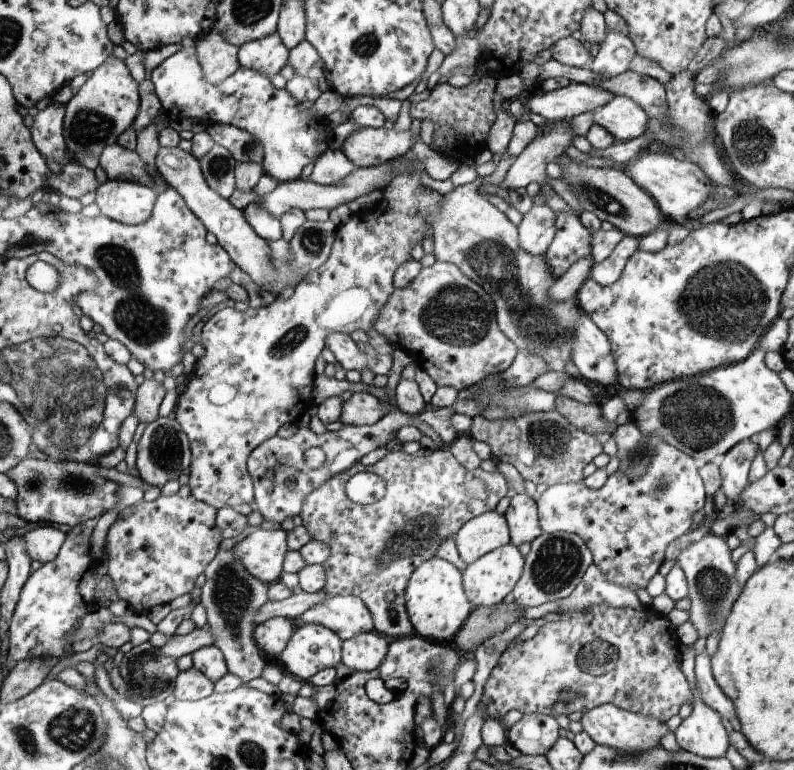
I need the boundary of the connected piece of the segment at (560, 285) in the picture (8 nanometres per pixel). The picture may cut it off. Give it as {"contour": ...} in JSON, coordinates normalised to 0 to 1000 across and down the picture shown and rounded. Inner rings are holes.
{"contour":[[[746,334],[734,335],[724,342],[691,373],[691,387],[696,392],[712,392],[720,388],[734,374],[737,365],[742,362],[749,338]]]}

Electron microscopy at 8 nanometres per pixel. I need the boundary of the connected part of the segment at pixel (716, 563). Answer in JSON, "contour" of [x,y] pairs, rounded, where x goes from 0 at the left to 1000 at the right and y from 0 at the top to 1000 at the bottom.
{"contour":[[[889,694],[884,701],[866,706],[853,725],[868,760],[868,775],[872,781],[868,806],[880,822],[880,827],[892,827],[898,818],[911,816],[922,787],[931,775],[935,762],[926,748],[927,732],[921,727],[921,716],[913,696]]]}

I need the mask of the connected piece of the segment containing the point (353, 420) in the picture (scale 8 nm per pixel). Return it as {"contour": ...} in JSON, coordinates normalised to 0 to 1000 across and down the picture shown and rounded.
{"contour":[[[446,510],[443,517],[432,522],[427,547],[438,552],[471,552],[486,539],[481,521],[466,510]]]}

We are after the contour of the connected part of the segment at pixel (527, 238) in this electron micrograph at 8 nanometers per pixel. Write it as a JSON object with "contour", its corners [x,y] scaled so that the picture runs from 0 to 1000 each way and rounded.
{"contour":[[[673,264],[652,291],[654,319],[669,332],[684,332],[698,310],[699,300],[699,275],[686,265]]]}

